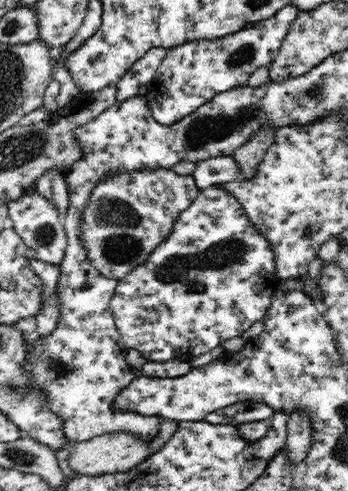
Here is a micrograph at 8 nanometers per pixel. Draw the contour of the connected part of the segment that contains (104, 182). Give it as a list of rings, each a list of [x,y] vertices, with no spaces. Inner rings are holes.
[[[124,169],[104,175],[81,214],[81,241],[92,266],[111,280],[124,278],[168,238],[179,214],[200,191],[193,175],[182,176],[172,169]]]

